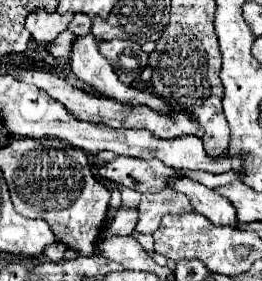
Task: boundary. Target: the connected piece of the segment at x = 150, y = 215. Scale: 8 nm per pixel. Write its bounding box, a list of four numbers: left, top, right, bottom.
[137,188,193,234]

